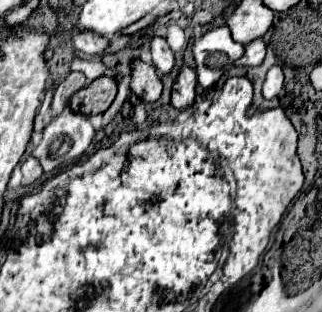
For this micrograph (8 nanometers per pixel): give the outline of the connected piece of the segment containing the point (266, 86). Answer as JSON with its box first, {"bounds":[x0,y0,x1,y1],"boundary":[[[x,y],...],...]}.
{"bounds":[263,65,285,101],"boundary":[[[275,65],[275,67],[269,69],[267,79],[265,79],[265,83],[263,83],[263,97],[265,97],[267,101],[277,99],[279,93],[283,91],[283,87],[285,87],[285,75],[283,75],[281,67]]]}

